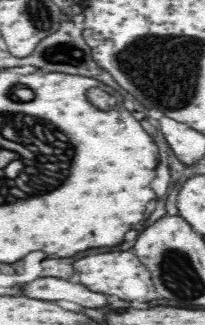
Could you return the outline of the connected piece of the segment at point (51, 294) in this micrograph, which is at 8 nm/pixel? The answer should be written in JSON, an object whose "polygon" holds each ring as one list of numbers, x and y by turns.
{"polygon":[[41,277,31,283,21,285,23,287,23,297,33,297,33,299,43,299,43,301,71,301,83,307,103,307,107,305,107,297,93,293,85,289,85,285,75,285,59,277]]}

